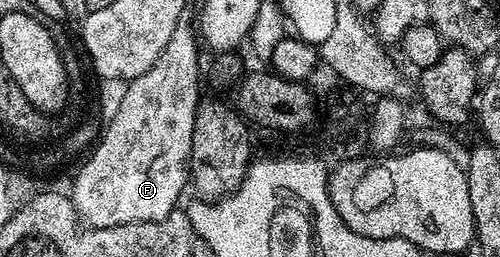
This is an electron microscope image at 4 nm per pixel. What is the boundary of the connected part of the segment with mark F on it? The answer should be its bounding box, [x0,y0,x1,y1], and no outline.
[70,17,202,227]

